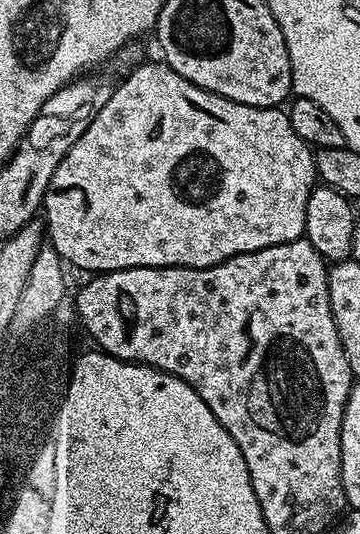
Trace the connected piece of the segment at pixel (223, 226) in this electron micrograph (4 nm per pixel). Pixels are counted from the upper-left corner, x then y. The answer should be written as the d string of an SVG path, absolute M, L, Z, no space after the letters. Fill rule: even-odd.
M145 61L140 66L131 68L125 75L128 76L120 84L118 82L115 84L110 101L106 101L106 105L102 105L102 113L98 113L98 117L94 117L94 121L90 121L86 133L82 133L82 137L78 137L78 141L74 141L70 153L66 153L66 157L62 157L58 169L54 169L54 177L50 181L48 191L44 194L42 219L46 224L46 239L51 247L60 254L60 258L65 264L71 265L73 263L74 266L81 267L84 271L92 271L88 273L121 271L122 269L130 269L131 267L213 267L235 255L250 253L258 249L266 249L270 245L278 245L286 241L294 241L304 235L306 201L310 199L313 187L317 186L318 178L313 148L309 147L306 141L302 141L302 137L298 137L298 133L294 133L294 125L290 125L290 117L287 110L280 107L251 107L250 105L242 105L238 101L230 101L218 93L207 91L190 81L186 81L186 77L179 75L174 68L168 66L163 61L157 61L157 63Z

